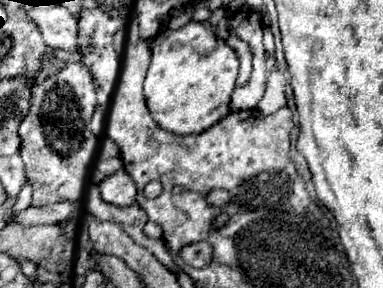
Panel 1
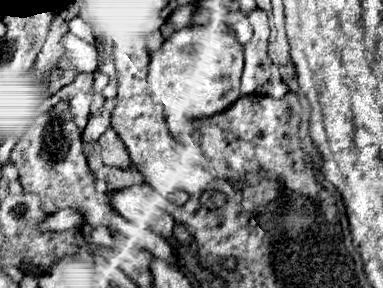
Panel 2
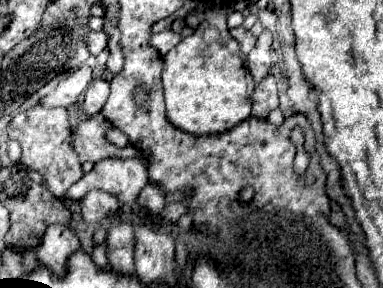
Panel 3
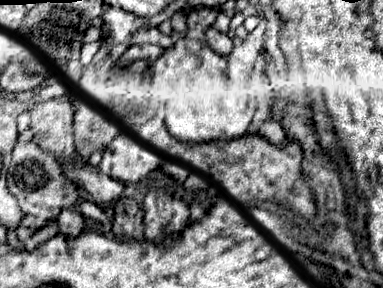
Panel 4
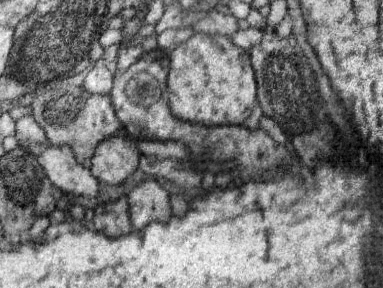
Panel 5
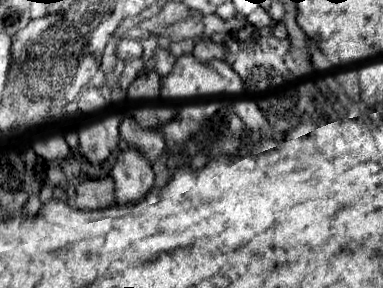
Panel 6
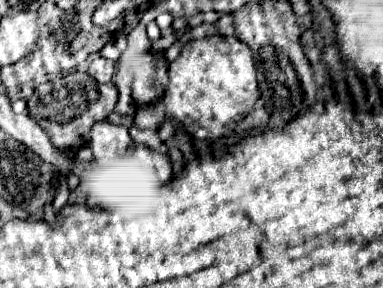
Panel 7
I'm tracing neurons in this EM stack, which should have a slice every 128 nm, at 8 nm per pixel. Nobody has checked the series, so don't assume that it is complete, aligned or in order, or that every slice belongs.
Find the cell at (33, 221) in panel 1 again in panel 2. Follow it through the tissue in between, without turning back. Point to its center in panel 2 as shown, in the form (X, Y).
(68, 219)

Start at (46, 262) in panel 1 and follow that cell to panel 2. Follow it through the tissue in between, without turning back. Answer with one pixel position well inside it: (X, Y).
(21, 215)

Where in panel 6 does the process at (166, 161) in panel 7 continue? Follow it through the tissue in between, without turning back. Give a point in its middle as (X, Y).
(134, 175)

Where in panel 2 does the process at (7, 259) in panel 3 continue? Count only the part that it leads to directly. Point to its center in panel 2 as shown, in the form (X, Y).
(28, 286)

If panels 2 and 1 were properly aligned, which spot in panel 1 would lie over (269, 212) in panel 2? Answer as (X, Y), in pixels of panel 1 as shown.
(266, 228)

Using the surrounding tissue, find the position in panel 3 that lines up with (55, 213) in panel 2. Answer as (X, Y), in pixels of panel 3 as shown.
(49, 194)

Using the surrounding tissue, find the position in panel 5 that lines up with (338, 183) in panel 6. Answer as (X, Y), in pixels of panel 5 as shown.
(328, 198)

